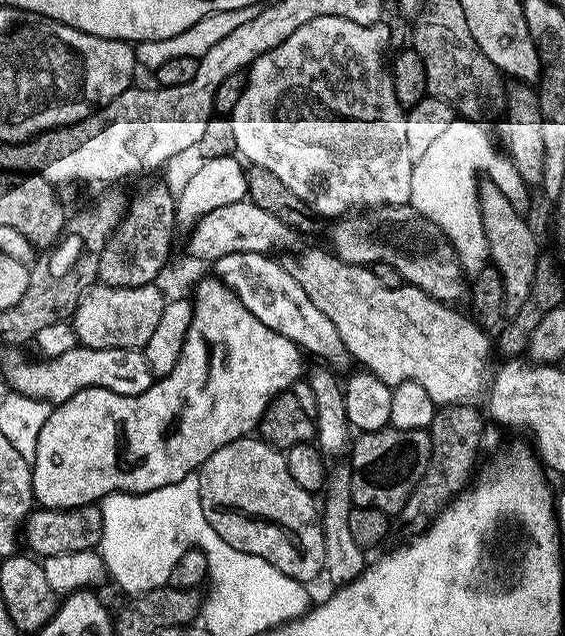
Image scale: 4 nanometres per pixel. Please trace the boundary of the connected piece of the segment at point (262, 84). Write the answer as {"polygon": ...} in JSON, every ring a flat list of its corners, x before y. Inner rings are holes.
{"polygon":[[320,17,311,19,311,23,303,23,299,31,295,31,290,37,283,39,283,43,279,43,274,49,267,50,263,56,253,61,247,70,245,90,232,111,231,120,235,127,237,153,250,166,258,165,271,171,271,175,275,175,279,183,286,185,293,194,299,195,299,199,303,199,303,203,312,207,318,218,337,219,350,211,361,211,366,207,409,204,413,163,407,147,406,114,406,110,402,109,401,104,395,99,393,78,387,68,387,53,385,57,385,33,381,27,360,25,342,17]]}

